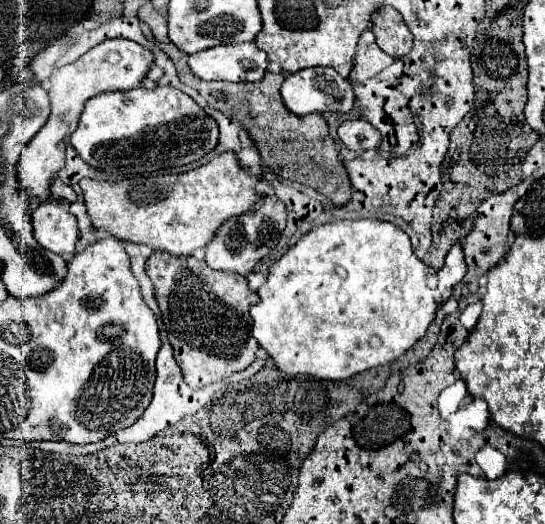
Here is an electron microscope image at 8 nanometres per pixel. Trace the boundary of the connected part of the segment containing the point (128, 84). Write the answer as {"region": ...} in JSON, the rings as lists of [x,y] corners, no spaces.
{"region":[[[115,38],[105,40],[91,48],[87,54],[83,54],[73,64],[67,64],[59,70],[55,70],[51,82],[49,82],[49,98],[51,98],[51,116],[45,122],[45,126],[37,132],[37,136],[25,146],[19,162],[19,184],[21,192],[27,198],[29,212],[37,208],[37,204],[45,202],[51,196],[51,184],[57,172],[65,166],[65,146],[69,142],[69,136],[75,132],[79,124],[79,116],[85,108],[85,102],[97,94],[103,92],[115,92],[115,90],[133,90],[141,84],[145,78],[149,66],[153,62],[153,54],[131,40]]]}

